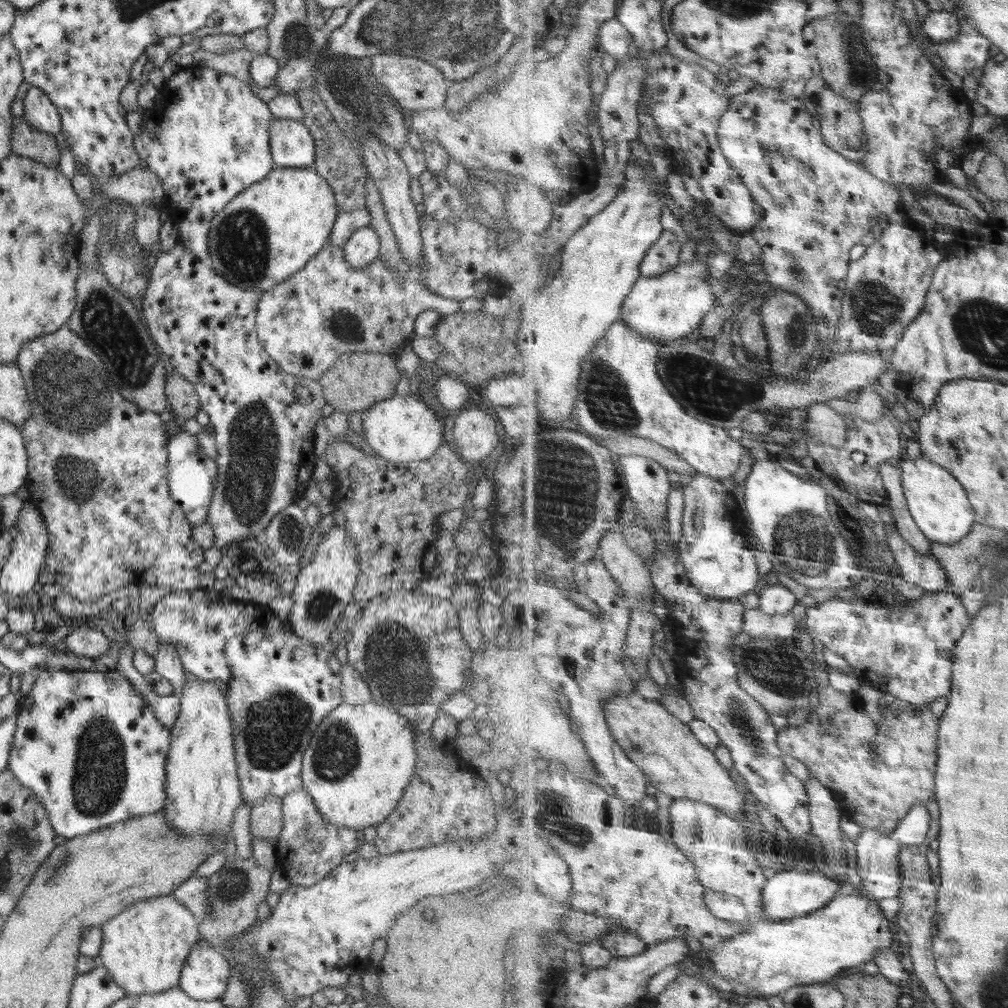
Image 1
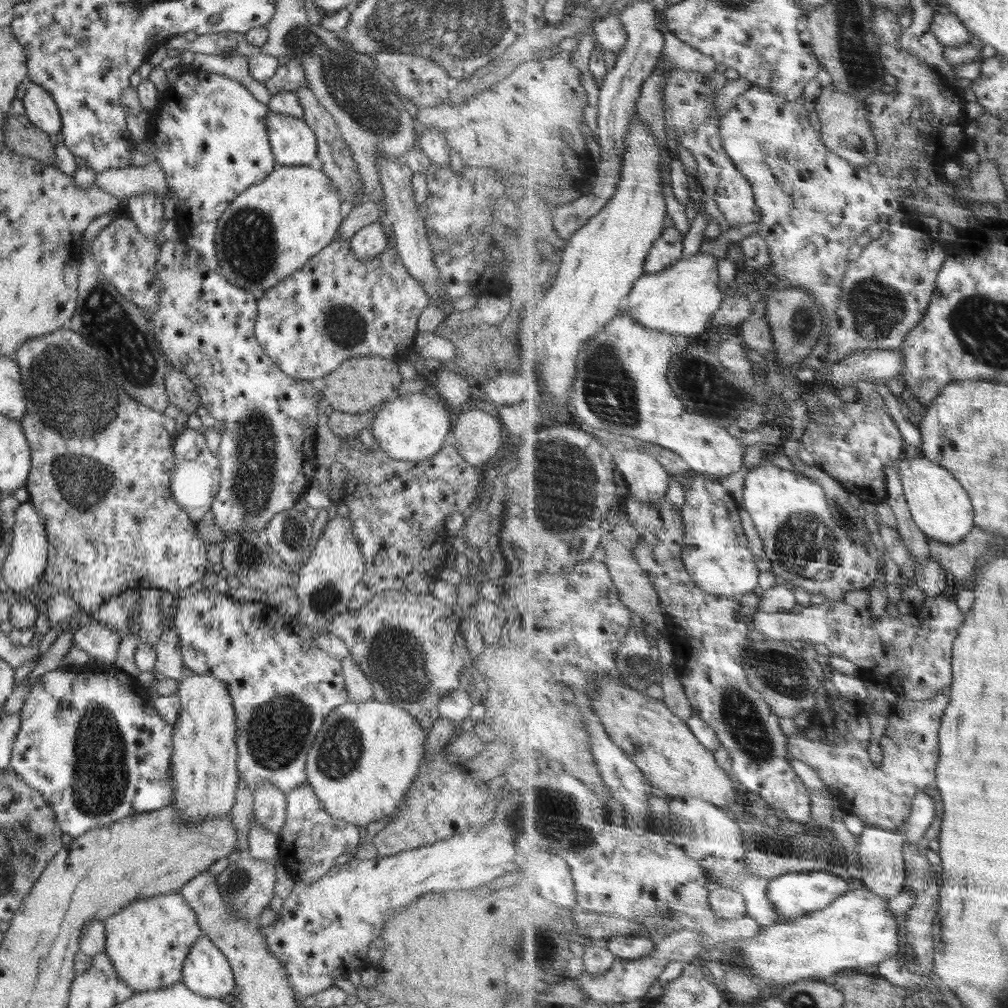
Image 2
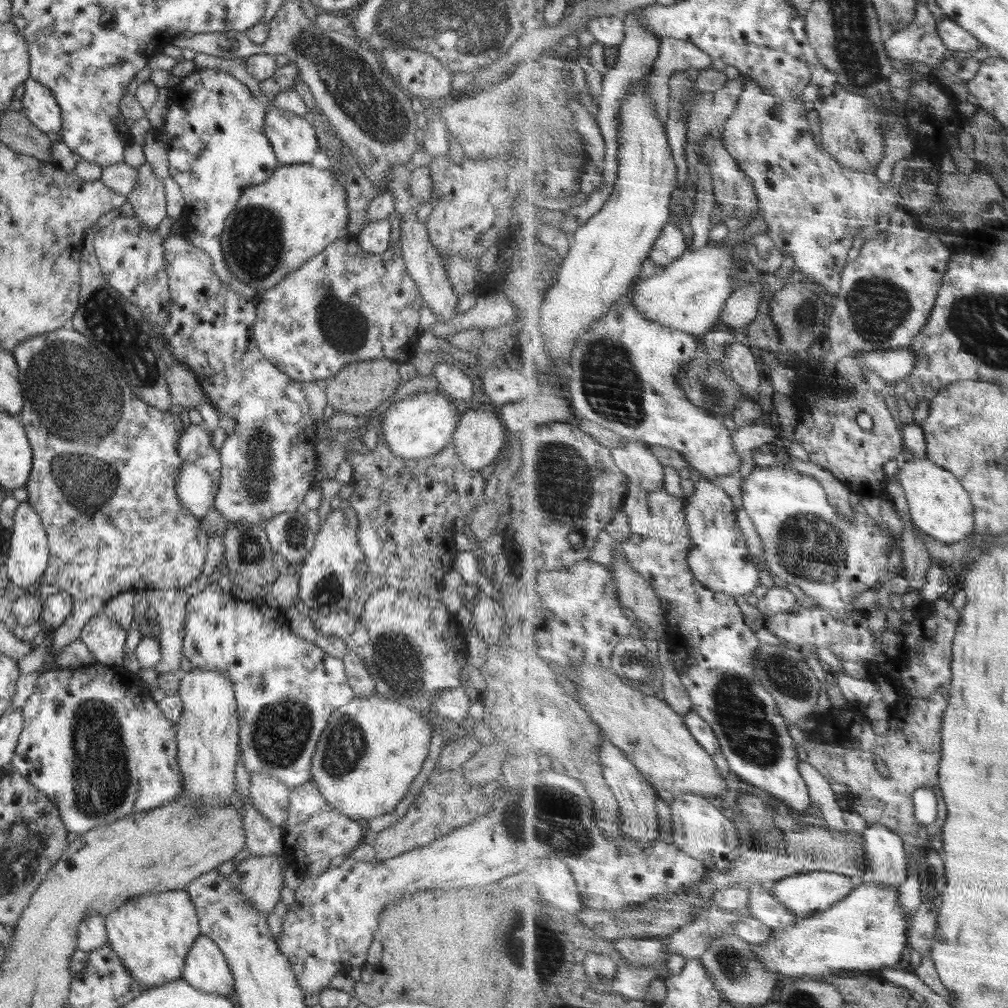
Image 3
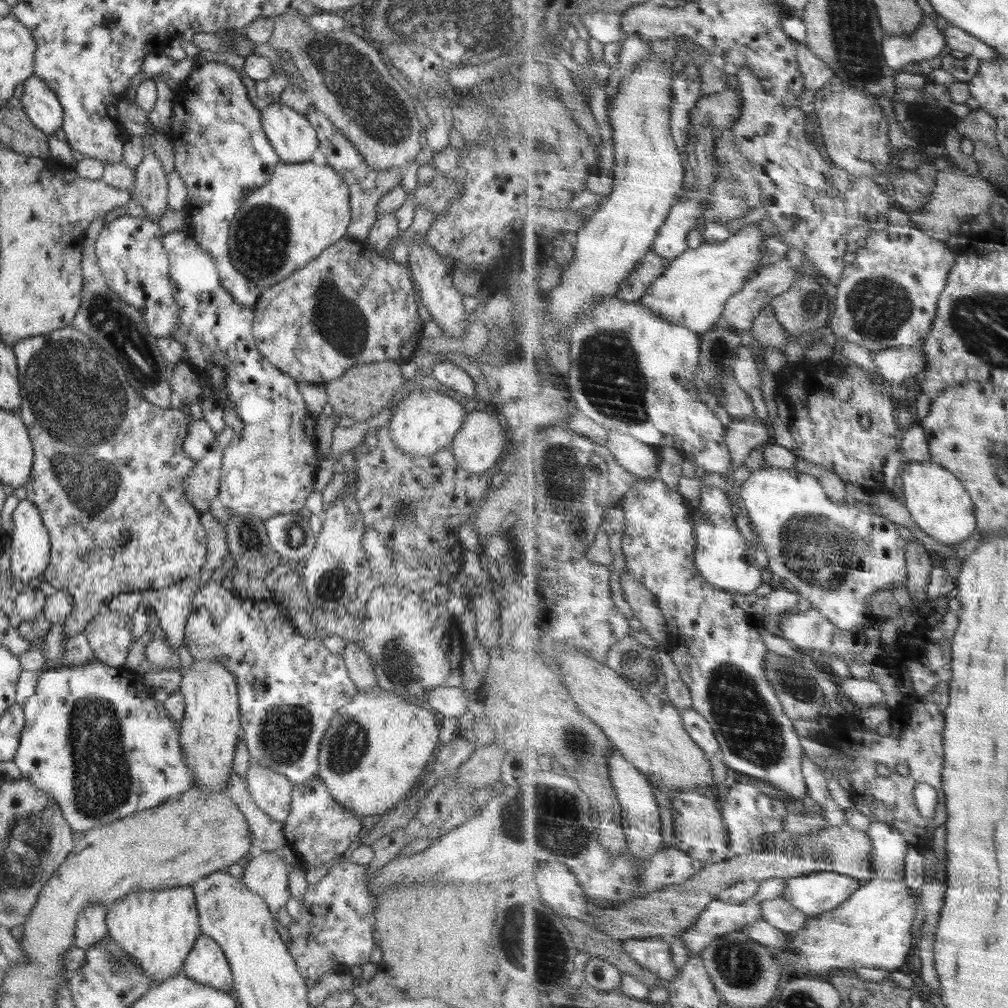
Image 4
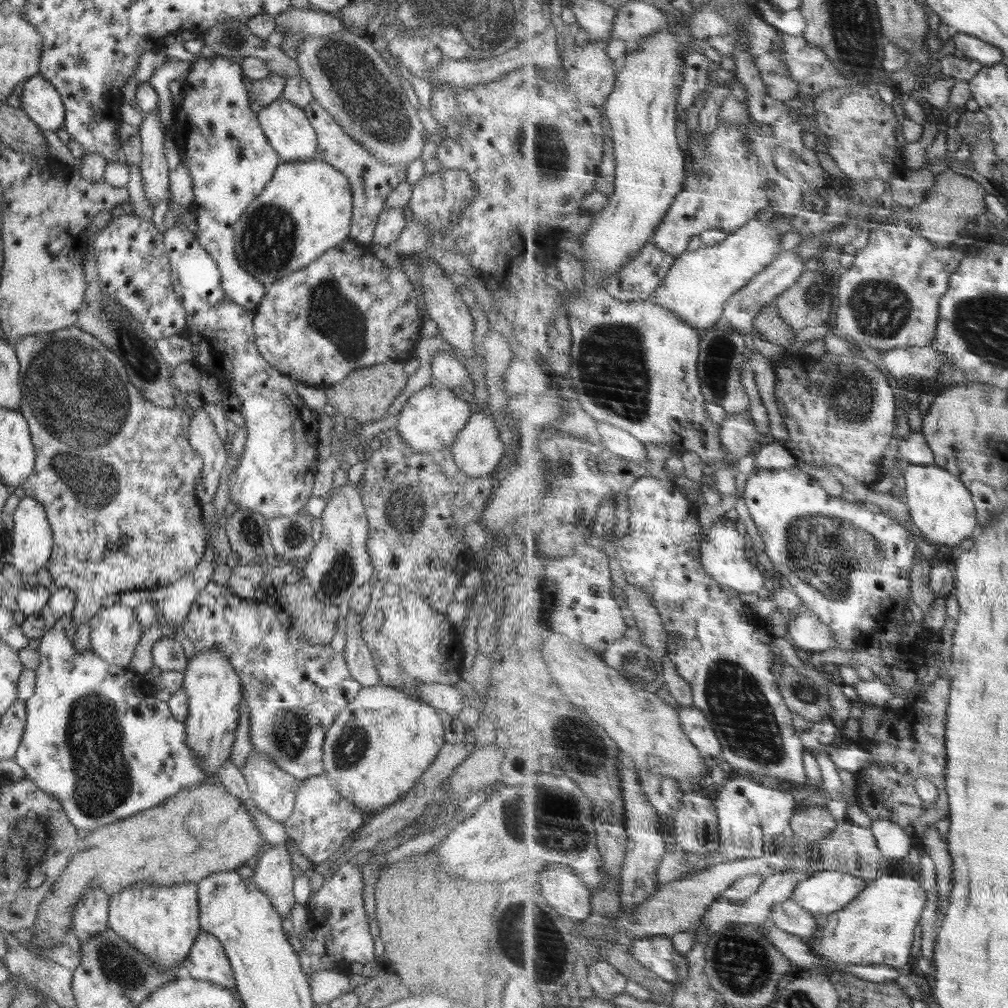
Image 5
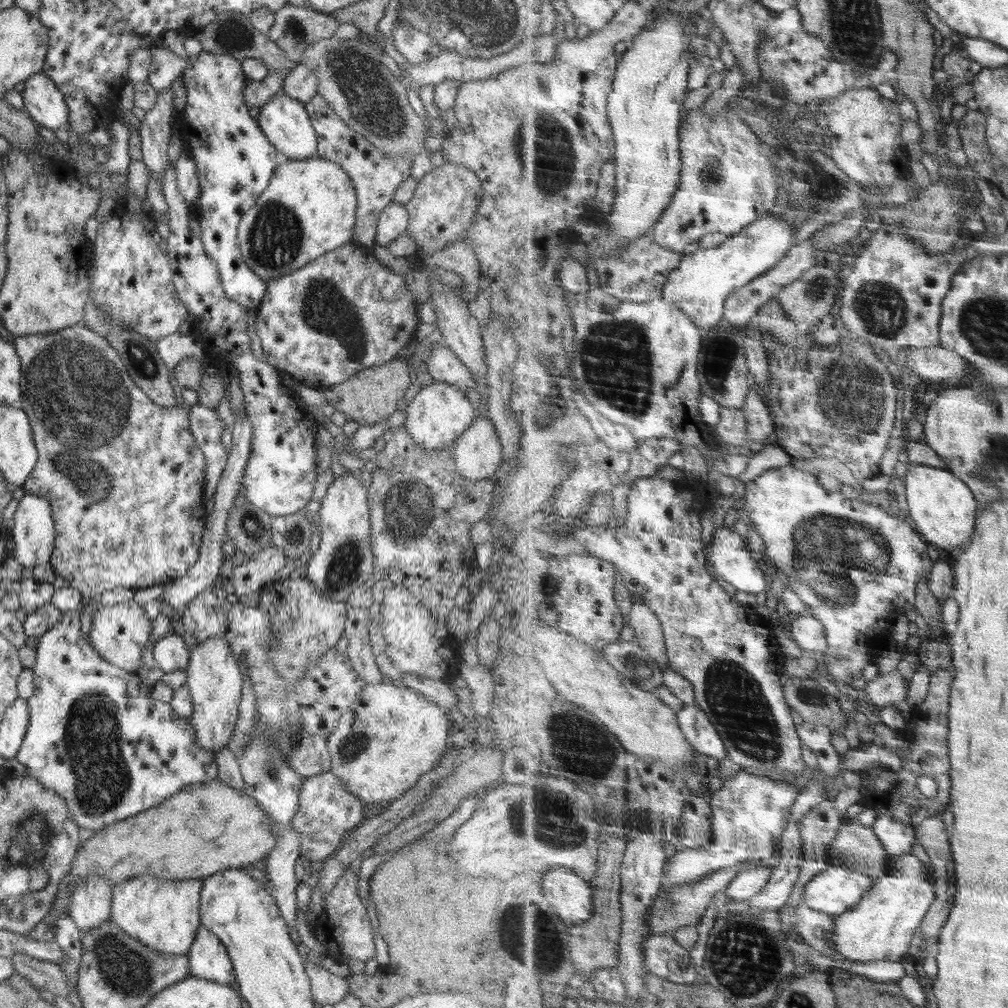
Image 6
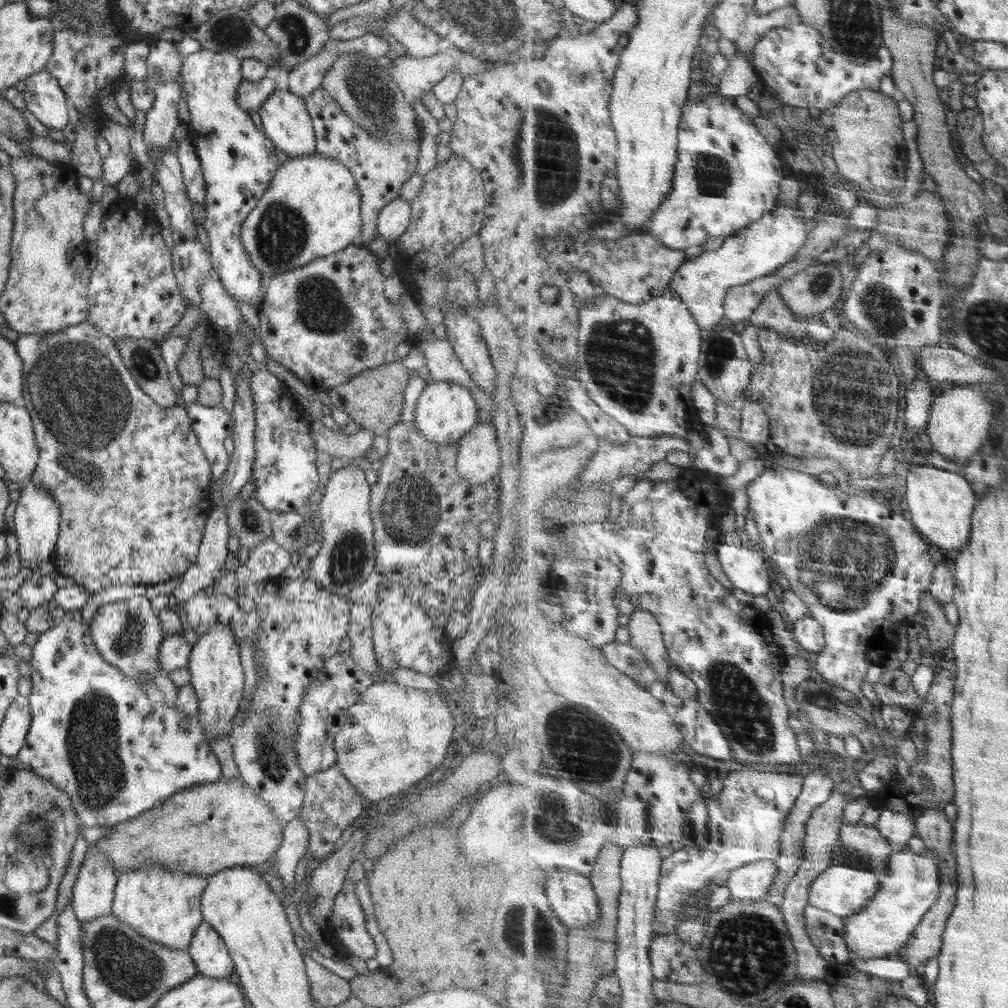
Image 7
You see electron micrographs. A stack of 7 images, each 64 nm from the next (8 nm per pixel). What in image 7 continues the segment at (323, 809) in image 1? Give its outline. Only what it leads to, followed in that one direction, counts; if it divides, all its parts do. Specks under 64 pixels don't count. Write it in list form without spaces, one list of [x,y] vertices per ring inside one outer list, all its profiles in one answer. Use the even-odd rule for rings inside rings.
[[[382,678],[379,682],[373,682],[366,690],[363,690],[358,698],[358,702],[355,702],[350,706],[349,712],[347,714],[347,724],[344,724],[341,732],[337,734],[335,739],[335,750],[338,754],[338,767],[340,767],[341,774],[362,794],[364,798],[372,800],[372,802],[378,802],[379,800],[384,800],[384,798],[394,797],[397,798],[402,792],[406,792],[420,782],[426,781],[430,774],[433,773],[446,758],[446,753],[448,752],[448,747],[453,742],[452,735],[455,733],[456,723],[455,719],[450,712],[451,701],[446,702],[442,699],[442,695],[436,692],[428,690],[420,690],[416,688],[410,688],[390,682],[389,679]]]

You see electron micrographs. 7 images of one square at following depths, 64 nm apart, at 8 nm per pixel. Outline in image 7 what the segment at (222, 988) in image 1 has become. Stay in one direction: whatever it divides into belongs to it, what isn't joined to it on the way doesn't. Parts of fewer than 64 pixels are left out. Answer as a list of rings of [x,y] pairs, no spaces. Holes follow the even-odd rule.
[[[204,920],[194,931],[187,951],[194,959],[200,974],[210,978],[228,979],[235,972],[234,963],[228,954],[224,939],[210,923]]]

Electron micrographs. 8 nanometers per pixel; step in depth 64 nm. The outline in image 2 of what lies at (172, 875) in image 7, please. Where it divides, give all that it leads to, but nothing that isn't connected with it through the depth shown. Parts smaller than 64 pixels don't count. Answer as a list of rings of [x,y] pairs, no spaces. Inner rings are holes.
[[[180,892],[137,898],[103,923],[105,951],[116,967],[116,975],[135,993],[152,992],[180,981],[190,947],[202,935],[196,913]]]

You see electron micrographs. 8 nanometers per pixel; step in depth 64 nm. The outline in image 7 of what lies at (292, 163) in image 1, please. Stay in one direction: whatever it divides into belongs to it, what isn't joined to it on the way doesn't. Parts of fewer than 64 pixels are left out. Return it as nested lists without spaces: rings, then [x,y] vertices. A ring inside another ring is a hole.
[[[274,89],[274,92],[265,98],[258,114],[261,116],[264,134],[274,143],[275,148],[281,149],[290,158],[316,153],[316,135],[302,97],[288,89]]]

